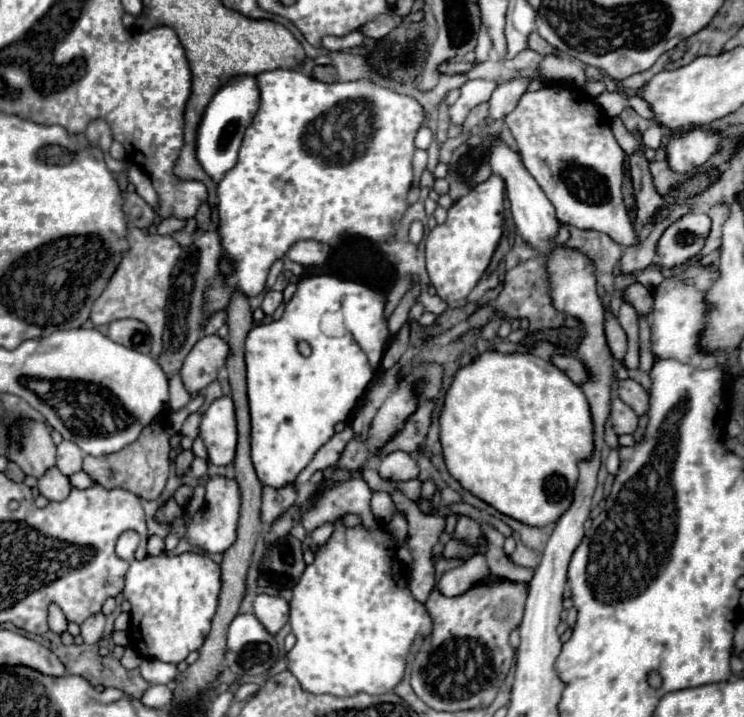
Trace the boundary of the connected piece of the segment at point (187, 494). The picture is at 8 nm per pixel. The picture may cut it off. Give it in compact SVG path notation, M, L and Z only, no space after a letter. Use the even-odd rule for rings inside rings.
M181 485L174 493L173 497L180 506L186 506L193 496L193 488Z

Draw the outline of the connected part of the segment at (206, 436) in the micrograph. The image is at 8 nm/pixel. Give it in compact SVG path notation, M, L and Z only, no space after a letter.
M232 397L216 399L202 415L200 437L208 449L208 459L214 465L228 465L236 453L236 419Z

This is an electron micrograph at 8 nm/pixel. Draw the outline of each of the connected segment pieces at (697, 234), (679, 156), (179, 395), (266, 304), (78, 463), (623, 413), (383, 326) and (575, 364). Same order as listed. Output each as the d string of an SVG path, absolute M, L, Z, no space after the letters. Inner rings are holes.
M686 213L674 221L660 237L656 253L660 265L666 269L680 267L690 257L698 255L704 247L704 239L710 231L710 217L704 213Z
M692 129L686 133L672 133L668 143L668 163L672 171L690 175L698 165L706 163L716 153L722 141L718 131Z
M174 373L172 379L170 379L170 409L178 411L178 409L182 409L188 403L190 403L190 395L188 395L188 391L182 385L180 375Z
M268 291L268 293L264 295L264 301L262 301L262 311L264 311L266 315L272 315L274 309L276 309L280 303L282 303L282 293L280 293L280 291Z
M62 441L62 443L58 445L56 467L58 467L64 475L78 473L78 471L82 469L82 459L84 459L82 449L78 449L78 445L74 445L72 441Z
M618 397L612 399L612 427L616 431L616 435L624 435L624 433L634 433L638 427L638 415Z
M308 275L302 277L296 285L296 293L292 295L292 299L286 303L286 309L282 313L282 317L278 321L272 321L268 325L256 325L246 338L246 382L247 395L251 419L251 459L254 463L254 469L260 477L260 481L264 485L270 485L274 489L280 489L282 485L288 485L296 479L296 475L310 463L310 459L314 457L314 453L334 435L334 427L340 421L346 421L352 413L352 409L356 407L358 399L362 397L362 393L366 391L366 387L372 383L372 379L376 377L376 369L379 368L381 359L391 338L388 332L388 323L384 319L384 305L386 305L386 297L382 293L378 293L376 289L364 285L364 283L354 283L354 281L345 281L338 277L328 277L328 275ZM300 341L308 341L312 347L310 357L302 357L298 351L298 343Z
M552 355L550 361L552 361L560 371L564 371L576 385L580 385L580 383L586 379L586 375L588 375L586 369L584 369L584 365L582 365L578 359L574 359L574 357Z

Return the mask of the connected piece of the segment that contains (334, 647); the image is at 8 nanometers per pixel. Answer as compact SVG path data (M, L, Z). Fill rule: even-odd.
M342 517L338 521L334 521L334 533L330 535L330 539L316 549L316 557L312 565L306 565L304 575L300 577L300 581L294 587L294 597L290 601L290 627L292 633L296 635L296 645L286 653L288 655L288 671L298 679L298 683L302 685L302 689L306 689L308 693L314 695L334 695L334 697L350 697L350 695L358 695L358 693L368 693L368 695L382 695L382 693L390 693L394 691L394 687L402 681L404 677L404 669L406 669L406 657L410 653L410 647L414 643L414 639L420 637L428 637L430 629L432 629L432 621L430 621L430 613L426 613L424 603L418 603L410 589L408 589L408 565L404 565L398 557L396 557L396 543L392 539L392 535L386 531L386 527L380 523L378 529L366 529L364 525L356 525L356 527L346 527Z

